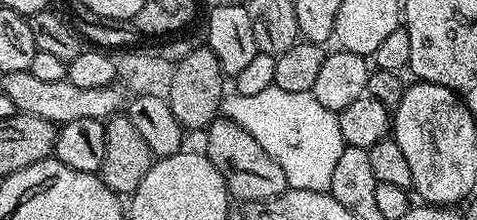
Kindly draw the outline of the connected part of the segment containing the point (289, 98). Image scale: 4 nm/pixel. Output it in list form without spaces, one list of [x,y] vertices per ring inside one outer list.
[[[272,86],[254,95],[227,94],[224,95],[221,112],[224,117],[237,121],[241,127],[249,130],[257,142],[261,142],[269,158],[273,158],[273,162],[285,170],[288,188],[330,192],[333,170],[337,167],[337,158],[341,158],[341,150],[345,145],[341,138],[338,115],[325,110],[325,106],[321,106],[321,102],[317,102],[317,98],[310,92],[294,93]]]

